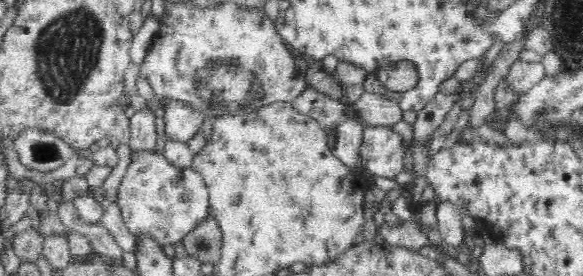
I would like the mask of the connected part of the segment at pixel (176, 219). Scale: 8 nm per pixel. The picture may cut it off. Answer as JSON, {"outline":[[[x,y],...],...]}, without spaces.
{"outline":[[[131,148],[130,164],[118,188],[117,207],[126,229],[138,240],[154,240],[160,247],[182,242],[210,214],[209,191],[190,167],[178,167],[157,150]]]}

